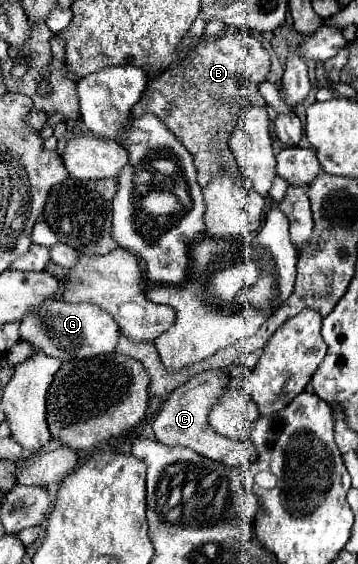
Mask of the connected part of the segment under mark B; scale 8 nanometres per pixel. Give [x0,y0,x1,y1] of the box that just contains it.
[133,31,269,187]

